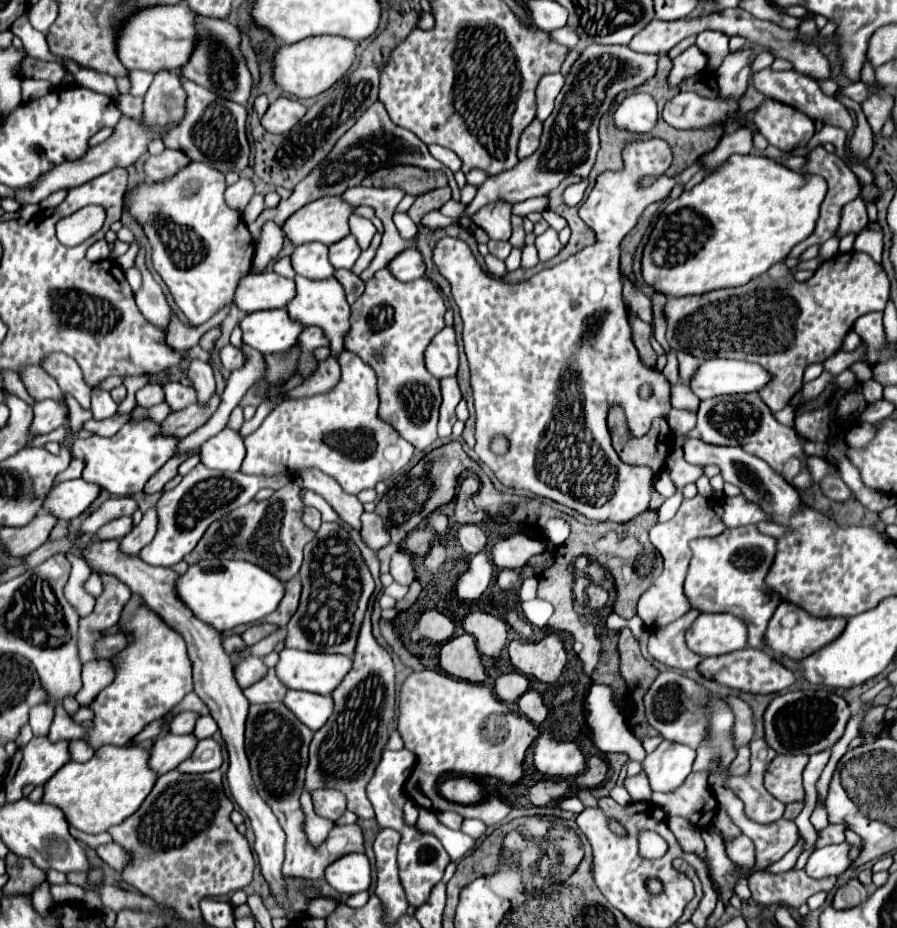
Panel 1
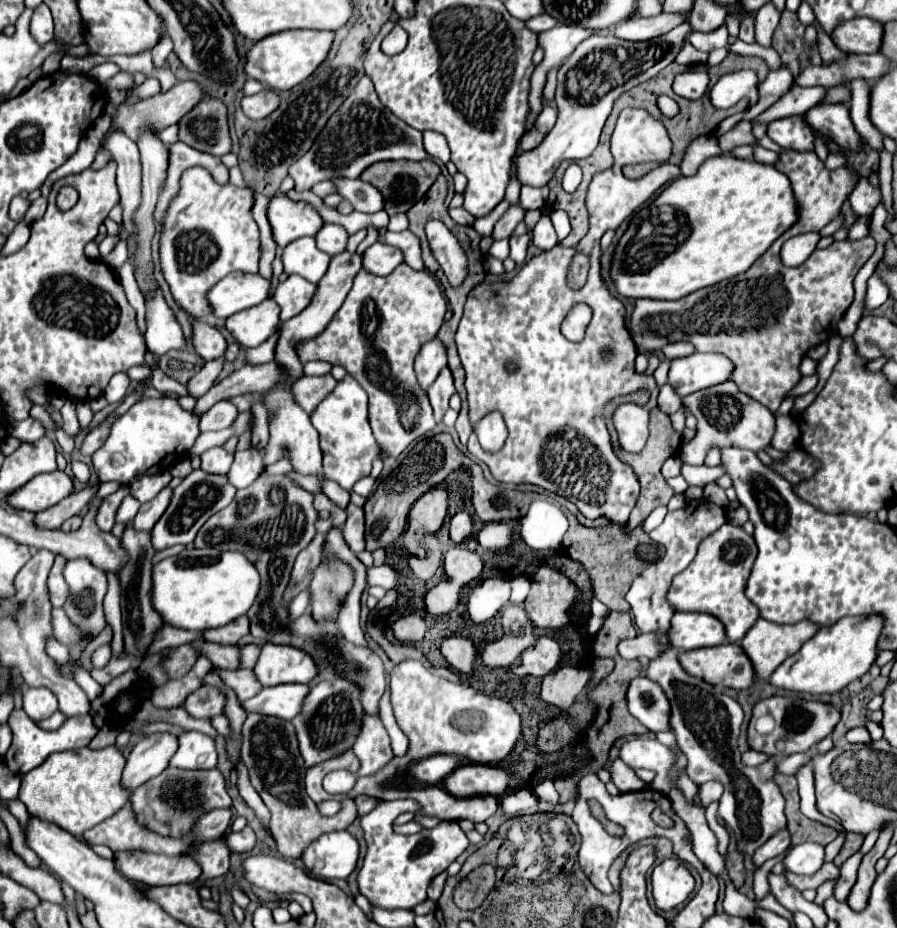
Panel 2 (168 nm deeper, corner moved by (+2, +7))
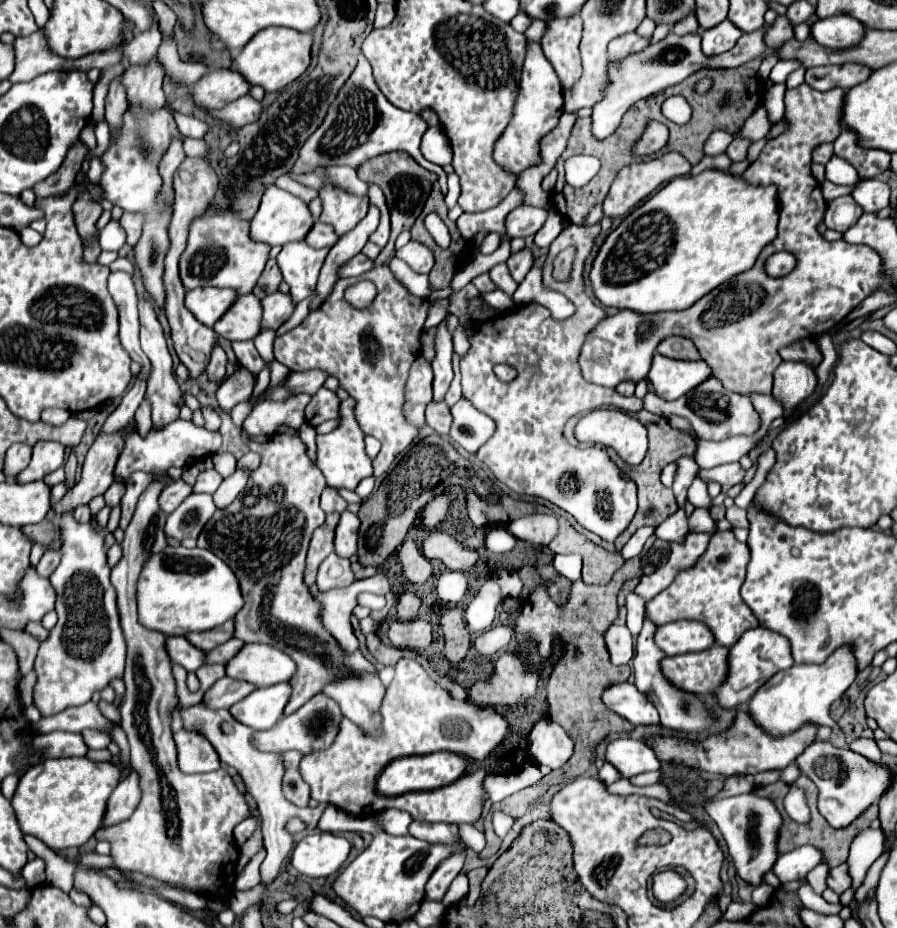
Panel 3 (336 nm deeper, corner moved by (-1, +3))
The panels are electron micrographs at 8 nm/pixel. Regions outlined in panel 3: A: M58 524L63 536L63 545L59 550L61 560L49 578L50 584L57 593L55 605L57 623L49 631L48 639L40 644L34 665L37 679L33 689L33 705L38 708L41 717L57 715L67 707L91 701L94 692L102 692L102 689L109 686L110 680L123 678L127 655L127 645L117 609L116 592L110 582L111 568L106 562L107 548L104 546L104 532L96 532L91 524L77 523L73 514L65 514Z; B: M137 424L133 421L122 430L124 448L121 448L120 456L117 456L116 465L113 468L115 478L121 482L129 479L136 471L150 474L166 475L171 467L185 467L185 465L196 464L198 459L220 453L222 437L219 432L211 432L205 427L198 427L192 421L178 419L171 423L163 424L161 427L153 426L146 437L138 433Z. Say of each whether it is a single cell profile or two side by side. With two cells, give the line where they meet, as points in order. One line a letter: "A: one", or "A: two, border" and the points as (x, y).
A: one
B: one

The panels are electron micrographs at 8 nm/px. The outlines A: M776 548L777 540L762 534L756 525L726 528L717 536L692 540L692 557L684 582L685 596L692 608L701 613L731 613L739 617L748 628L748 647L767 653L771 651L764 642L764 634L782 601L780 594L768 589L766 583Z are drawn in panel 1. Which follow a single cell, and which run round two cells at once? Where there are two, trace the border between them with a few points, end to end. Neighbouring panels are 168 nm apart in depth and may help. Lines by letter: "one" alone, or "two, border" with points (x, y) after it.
A: one

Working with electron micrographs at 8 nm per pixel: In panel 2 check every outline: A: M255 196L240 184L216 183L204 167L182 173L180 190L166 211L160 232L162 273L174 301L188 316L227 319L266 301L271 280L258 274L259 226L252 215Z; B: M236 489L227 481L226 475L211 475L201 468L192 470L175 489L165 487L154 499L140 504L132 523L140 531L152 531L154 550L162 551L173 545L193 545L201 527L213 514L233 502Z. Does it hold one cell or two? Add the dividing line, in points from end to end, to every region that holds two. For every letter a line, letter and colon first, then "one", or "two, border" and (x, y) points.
A: two, border (257, 274), (234, 270), (223, 276), (204, 295), (210, 315)
B: two, border (174, 489), (166, 508), (153, 525), (152, 530)

